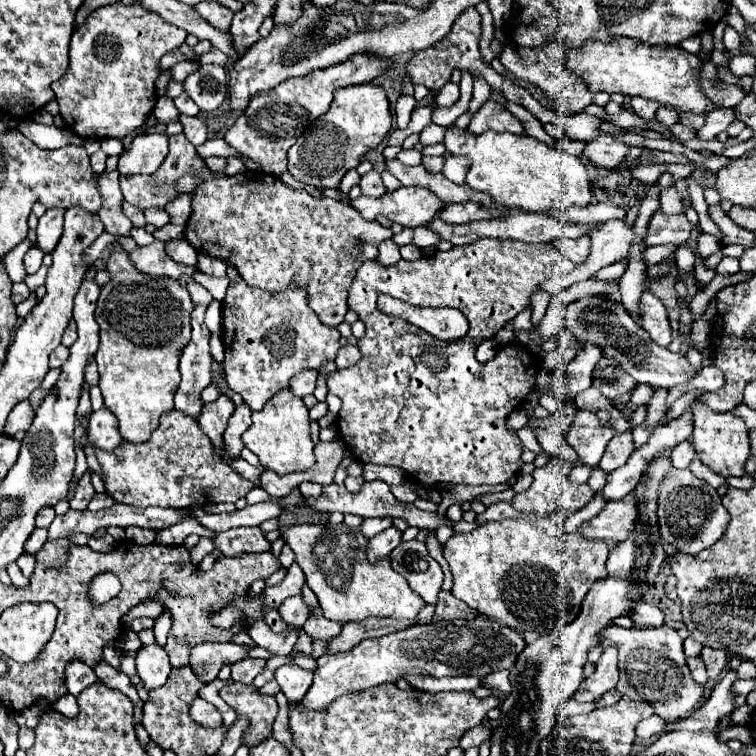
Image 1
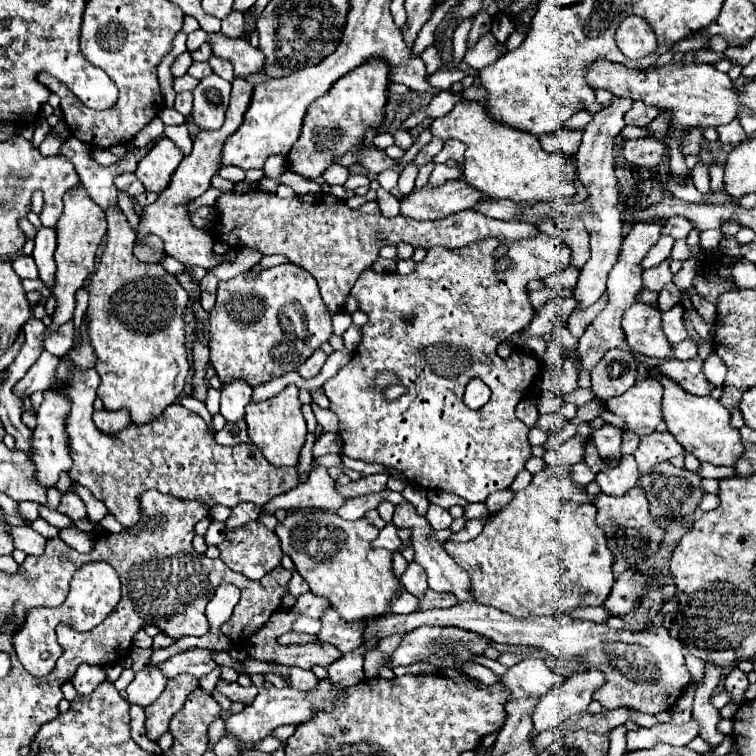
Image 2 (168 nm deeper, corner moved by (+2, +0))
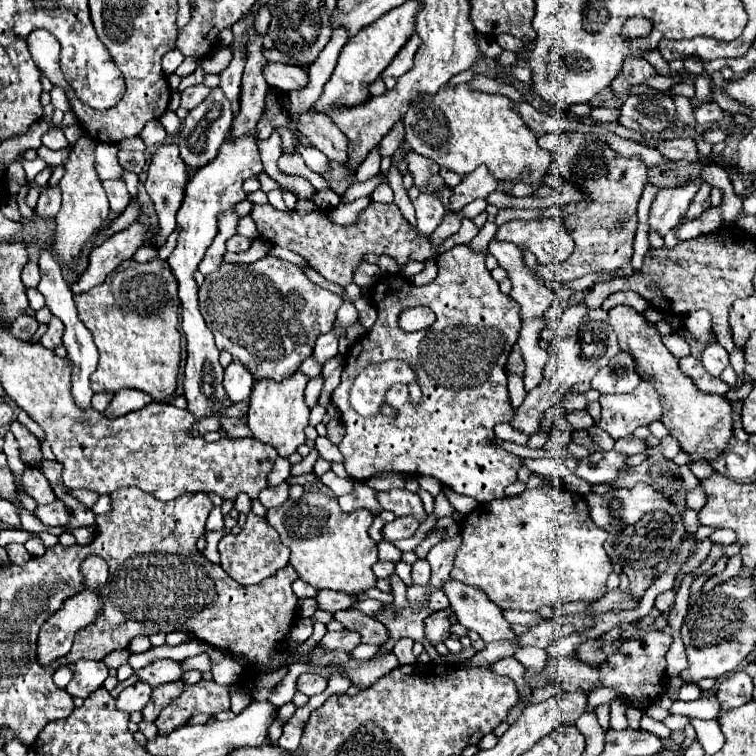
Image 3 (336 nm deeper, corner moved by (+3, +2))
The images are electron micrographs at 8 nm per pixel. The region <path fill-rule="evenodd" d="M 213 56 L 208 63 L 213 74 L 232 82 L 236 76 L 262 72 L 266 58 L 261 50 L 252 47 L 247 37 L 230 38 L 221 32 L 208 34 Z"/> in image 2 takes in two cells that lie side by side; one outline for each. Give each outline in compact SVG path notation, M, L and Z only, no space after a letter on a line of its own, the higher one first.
M221 32L208 34L208 43L213 56L227 59L233 65L236 76L246 76L262 72L266 58L261 50L252 47L247 37L230 38Z
M211 56L208 59L208 63L213 71L213 74L219 75L219 77L232 82L236 77L233 65L227 59L222 57Z

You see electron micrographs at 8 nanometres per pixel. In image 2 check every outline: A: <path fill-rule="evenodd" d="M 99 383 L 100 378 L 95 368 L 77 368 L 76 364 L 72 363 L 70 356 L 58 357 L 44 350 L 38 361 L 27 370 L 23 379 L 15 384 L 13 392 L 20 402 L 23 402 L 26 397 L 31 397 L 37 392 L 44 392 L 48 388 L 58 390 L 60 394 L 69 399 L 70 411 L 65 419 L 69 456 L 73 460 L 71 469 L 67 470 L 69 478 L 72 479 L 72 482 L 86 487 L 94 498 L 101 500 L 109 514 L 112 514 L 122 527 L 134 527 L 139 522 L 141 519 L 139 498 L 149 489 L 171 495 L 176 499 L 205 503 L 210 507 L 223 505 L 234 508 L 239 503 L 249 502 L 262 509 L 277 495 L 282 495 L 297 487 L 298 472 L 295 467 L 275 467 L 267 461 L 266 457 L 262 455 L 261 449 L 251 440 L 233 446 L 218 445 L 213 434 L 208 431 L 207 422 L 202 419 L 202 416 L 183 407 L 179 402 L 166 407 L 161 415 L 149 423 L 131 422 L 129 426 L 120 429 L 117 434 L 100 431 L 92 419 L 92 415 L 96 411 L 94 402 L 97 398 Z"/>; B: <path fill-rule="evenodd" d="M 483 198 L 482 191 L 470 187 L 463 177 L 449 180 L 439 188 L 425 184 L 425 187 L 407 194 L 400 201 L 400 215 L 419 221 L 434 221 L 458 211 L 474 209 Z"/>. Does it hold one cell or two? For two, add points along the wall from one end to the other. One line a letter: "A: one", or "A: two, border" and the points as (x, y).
A: two, border (58, 357), (58, 363), (54, 368), (54, 377), (50, 387)
B: one

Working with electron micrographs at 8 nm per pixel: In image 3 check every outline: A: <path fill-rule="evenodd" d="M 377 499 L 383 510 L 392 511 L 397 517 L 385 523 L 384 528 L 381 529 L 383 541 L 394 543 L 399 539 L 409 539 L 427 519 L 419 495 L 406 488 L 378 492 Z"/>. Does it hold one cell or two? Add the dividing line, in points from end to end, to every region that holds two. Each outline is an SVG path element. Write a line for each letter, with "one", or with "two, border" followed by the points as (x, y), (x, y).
A: two, border (397, 518), (399, 516), (412, 516), (421, 523)

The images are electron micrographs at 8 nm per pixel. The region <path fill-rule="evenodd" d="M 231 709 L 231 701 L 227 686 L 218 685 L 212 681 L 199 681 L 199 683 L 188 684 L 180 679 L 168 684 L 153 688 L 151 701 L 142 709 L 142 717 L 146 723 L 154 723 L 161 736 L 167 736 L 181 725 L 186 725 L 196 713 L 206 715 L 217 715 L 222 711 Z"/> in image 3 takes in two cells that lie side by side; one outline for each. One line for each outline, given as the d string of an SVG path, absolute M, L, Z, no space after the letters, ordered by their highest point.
M171 681L168 684L160 685L159 687L153 688L151 701L144 709L142 709L142 717L146 723L152 723L158 719L160 713L164 708L169 707L184 690L184 681Z
M213 680L184 685L182 695L169 707L164 708L153 722L161 736L167 736L181 725L188 724L196 713L206 713L210 716L231 709L227 686L218 685Z

